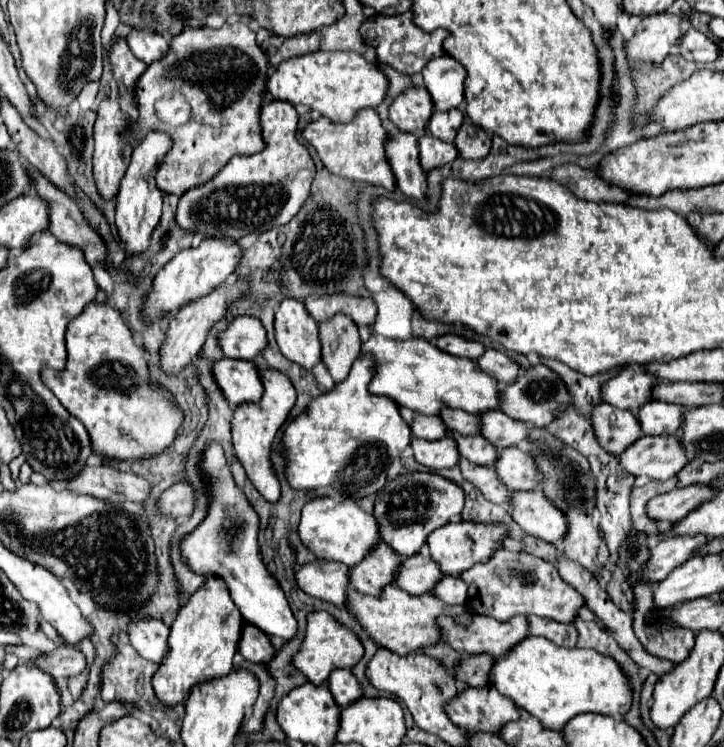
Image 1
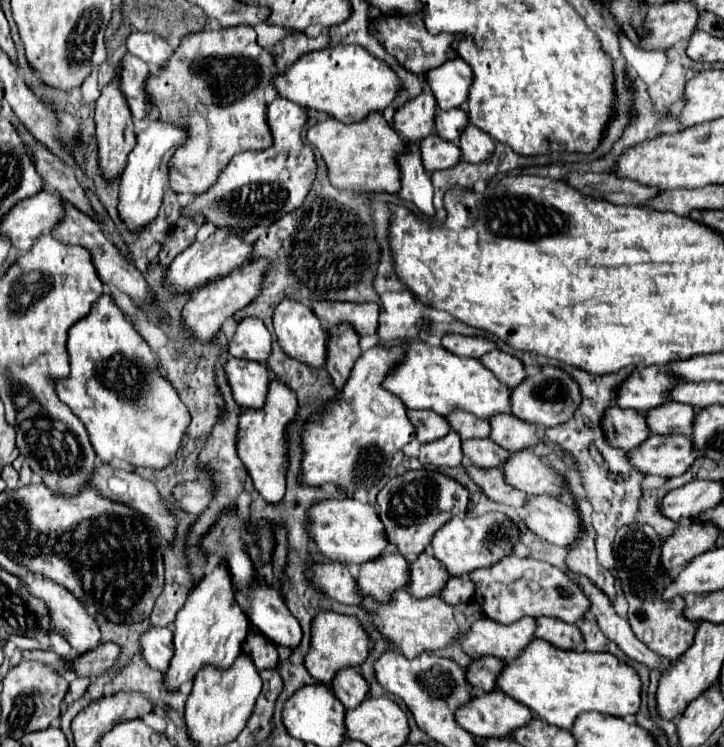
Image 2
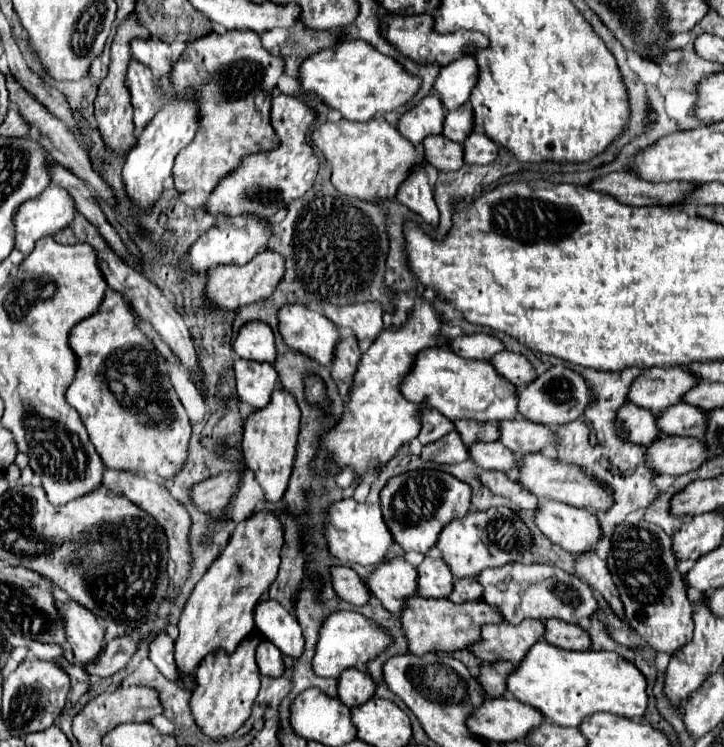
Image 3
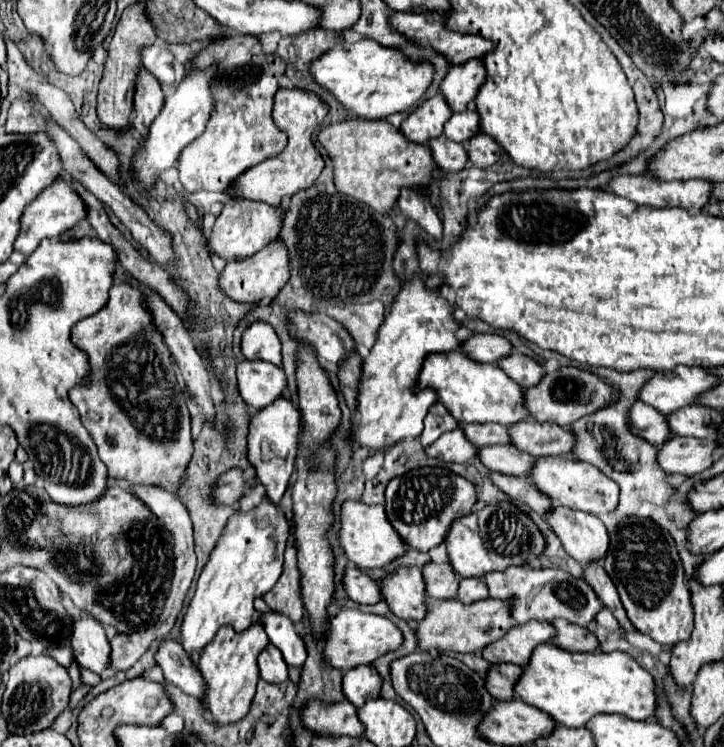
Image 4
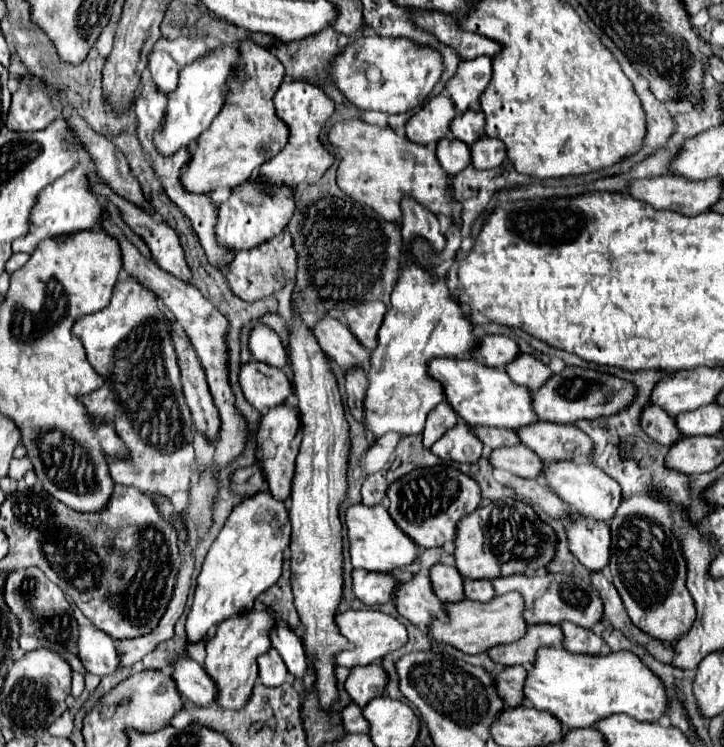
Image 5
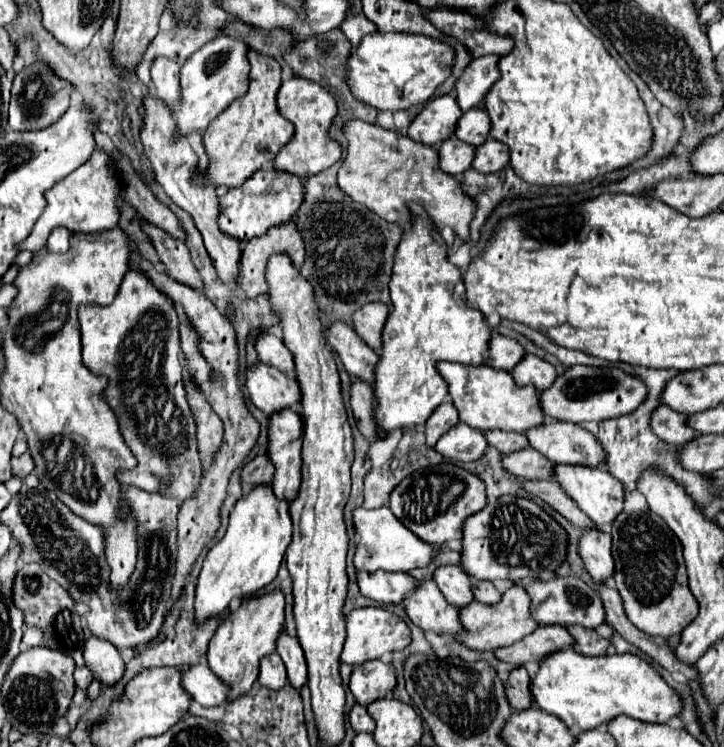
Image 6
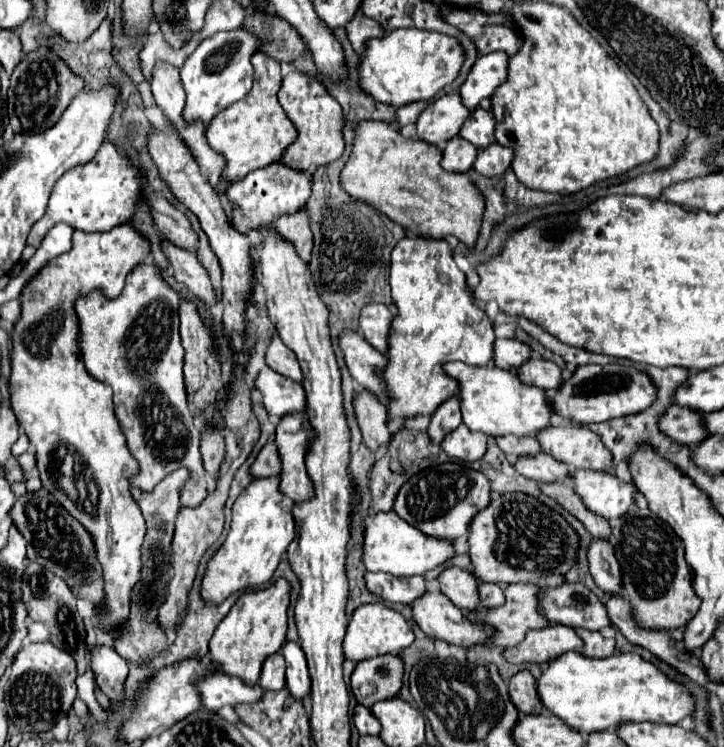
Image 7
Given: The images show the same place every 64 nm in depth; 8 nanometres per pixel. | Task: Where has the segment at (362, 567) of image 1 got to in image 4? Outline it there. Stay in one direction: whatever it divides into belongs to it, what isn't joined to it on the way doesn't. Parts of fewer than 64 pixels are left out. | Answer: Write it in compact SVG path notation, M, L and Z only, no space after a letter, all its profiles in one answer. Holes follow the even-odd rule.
M398 568L394 574L382 580L382 594L390 610L406 620L416 622L428 614L426 608L426 584L422 568Z

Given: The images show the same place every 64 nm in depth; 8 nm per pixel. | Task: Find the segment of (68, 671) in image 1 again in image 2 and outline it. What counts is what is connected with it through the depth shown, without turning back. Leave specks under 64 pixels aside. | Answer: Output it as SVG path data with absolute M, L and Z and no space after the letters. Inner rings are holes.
M108 642L108 644L100 644L96 648L96 652L90 652L90 654L84 654L82 658L76 658L74 660L74 672L82 678L88 678L88 680L94 680L98 676L102 676L104 672L108 672L120 658L120 646L114 644L114 642Z

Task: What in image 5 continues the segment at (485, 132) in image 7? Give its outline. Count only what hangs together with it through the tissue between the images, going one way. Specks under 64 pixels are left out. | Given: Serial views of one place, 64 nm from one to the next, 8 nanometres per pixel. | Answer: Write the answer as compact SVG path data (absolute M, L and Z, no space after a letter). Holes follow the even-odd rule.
M468 110L462 116L454 118L454 122L450 124L450 132L454 134L456 140L462 140L464 144L470 146L478 138L486 136L484 126L486 126L484 114L480 110Z

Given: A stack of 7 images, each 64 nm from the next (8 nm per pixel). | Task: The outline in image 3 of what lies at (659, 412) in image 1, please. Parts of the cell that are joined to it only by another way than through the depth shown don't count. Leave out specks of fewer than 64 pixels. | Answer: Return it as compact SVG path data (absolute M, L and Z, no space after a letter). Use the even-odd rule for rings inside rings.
M686 402L670 406L670 410L658 414L660 430L670 436L702 438L706 436L706 422L708 422L708 412Z

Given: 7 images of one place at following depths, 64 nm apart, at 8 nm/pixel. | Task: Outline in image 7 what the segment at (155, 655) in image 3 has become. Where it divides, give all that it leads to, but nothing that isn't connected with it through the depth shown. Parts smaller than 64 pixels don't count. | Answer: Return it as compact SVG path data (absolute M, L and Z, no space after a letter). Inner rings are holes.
M212 674L200 682L202 702L210 710L220 710L224 706L238 706L246 702L262 700L264 690L258 684L246 684L238 676Z

